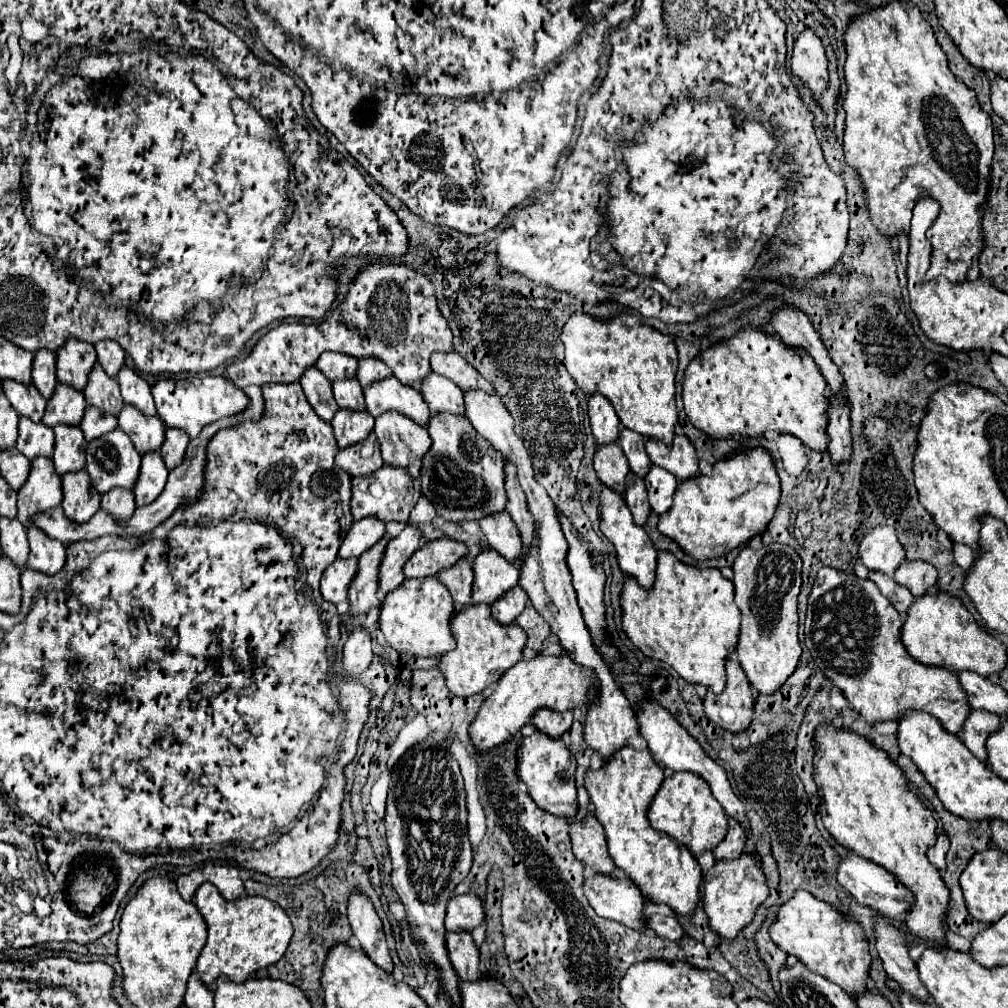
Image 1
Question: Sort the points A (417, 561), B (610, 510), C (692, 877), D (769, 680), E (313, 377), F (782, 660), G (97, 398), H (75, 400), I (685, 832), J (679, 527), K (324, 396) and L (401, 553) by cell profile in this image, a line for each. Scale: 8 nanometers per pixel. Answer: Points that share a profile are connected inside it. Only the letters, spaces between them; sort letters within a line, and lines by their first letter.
A
B
C
D F
E K
G
H
I
J
L

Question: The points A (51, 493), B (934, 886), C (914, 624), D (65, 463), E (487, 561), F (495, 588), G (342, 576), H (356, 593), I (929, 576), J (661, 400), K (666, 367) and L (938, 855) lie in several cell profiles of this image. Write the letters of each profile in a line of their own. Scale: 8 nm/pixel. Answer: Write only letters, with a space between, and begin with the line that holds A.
A
B
C
D
E F
G
H
I
J K
L

